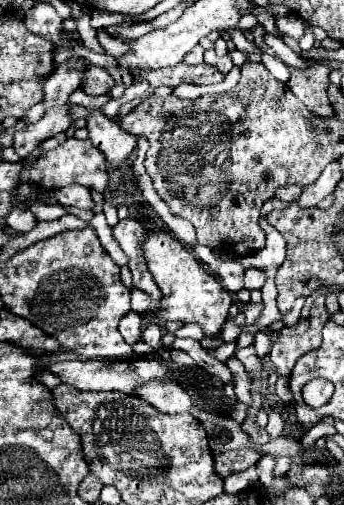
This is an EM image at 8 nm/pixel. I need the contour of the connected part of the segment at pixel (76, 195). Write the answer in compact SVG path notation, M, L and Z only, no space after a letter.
M77 184L57 190L55 198L63 206L77 206L77 208L85 208L85 210L91 210L95 206L95 202L91 198L91 190L85 186L77 186Z

